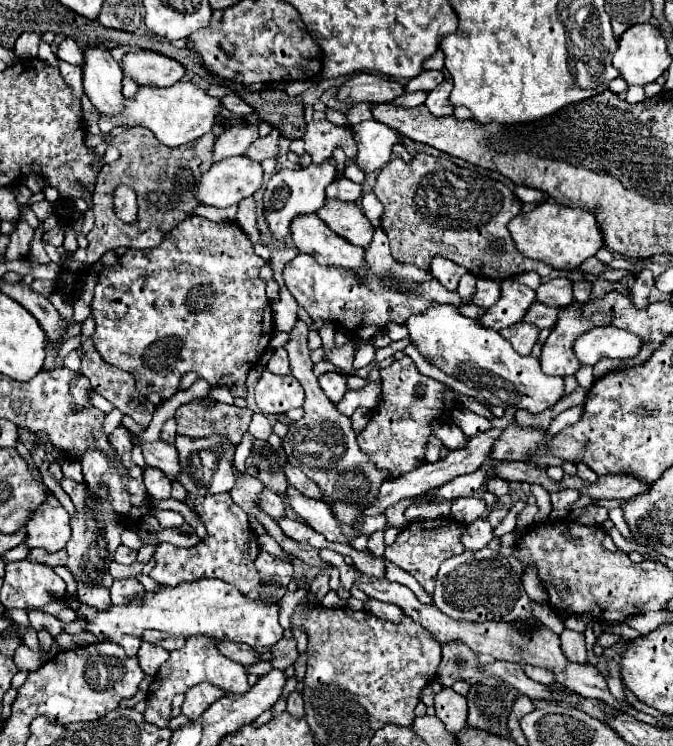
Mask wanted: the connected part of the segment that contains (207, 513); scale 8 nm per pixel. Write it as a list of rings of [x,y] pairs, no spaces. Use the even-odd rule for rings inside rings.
[[[228,492],[217,495],[187,495],[185,505],[191,507],[207,529],[207,537],[201,539],[197,547],[181,549],[171,543],[161,543],[155,549],[155,567],[151,569],[151,579],[161,585],[177,585],[183,581],[197,579],[221,579],[235,585],[241,593],[249,593],[259,585],[259,573],[255,569],[255,557],[259,553],[257,535],[249,527],[248,516],[239,509]]]

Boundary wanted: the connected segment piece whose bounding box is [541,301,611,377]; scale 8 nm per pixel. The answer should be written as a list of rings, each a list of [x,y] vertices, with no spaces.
[[[573,301],[571,305],[559,309],[557,325],[545,341],[541,353],[541,367],[545,375],[575,375],[581,367],[573,351],[573,343],[577,341],[577,337],[581,337],[581,333],[589,329],[611,325],[611,313],[593,313],[591,317],[585,317],[581,307],[583,303]]]

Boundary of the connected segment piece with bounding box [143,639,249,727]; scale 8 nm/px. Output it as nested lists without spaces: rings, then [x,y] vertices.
[[[187,641],[183,649],[179,651],[171,651],[169,659],[165,661],[165,665],[161,665],[161,669],[157,671],[149,693],[147,693],[147,709],[145,709],[145,721],[149,721],[151,725],[157,727],[167,727],[169,719],[171,719],[171,701],[177,693],[185,693],[187,689],[199,685],[199,683],[213,683],[217,687],[221,687],[227,693],[245,693],[249,689],[247,685],[247,671],[241,663],[235,663],[231,659],[227,659],[225,655],[219,653],[217,649],[217,641]]]

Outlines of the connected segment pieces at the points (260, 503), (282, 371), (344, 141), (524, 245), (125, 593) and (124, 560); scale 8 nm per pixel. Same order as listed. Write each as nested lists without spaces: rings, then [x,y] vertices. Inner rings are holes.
[[[263,489],[263,491],[259,493],[259,497],[257,497],[257,507],[263,509],[267,515],[275,517],[275,519],[279,519],[279,517],[285,515],[285,503],[283,503],[283,499],[281,499],[277,493],[269,491],[269,489]]]
[[[281,347],[281,349],[277,349],[277,357],[271,357],[269,359],[269,363],[267,363],[267,369],[271,371],[271,373],[275,373],[275,375],[289,375],[291,371],[289,371],[289,359],[287,359],[287,351]]]
[[[313,121],[311,125],[307,125],[303,141],[305,141],[305,151],[313,157],[313,163],[323,163],[325,159],[329,159],[335,147],[341,147],[347,159],[355,159],[357,155],[357,145],[351,129],[335,127],[329,121]]]
[[[551,201],[537,205],[531,213],[521,213],[513,217],[513,221],[509,223],[509,231],[521,255],[529,259],[539,259],[559,271],[577,269],[587,257],[593,257],[605,243],[595,213],[557,205]]]
[[[135,577],[119,579],[119,581],[113,581],[113,585],[111,585],[111,601],[115,605],[121,605],[123,601],[127,601],[133,595],[139,597],[141,593],[145,593],[145,589],[143,589],[143,585]]]
[[[119,545],[117,551],[115,551],[115,555],[113,555],[113,561],[121,563],[121,565],[131,565],[135,561],[135,557],[137,557],[137,551],[131,551],[129,547]]]

